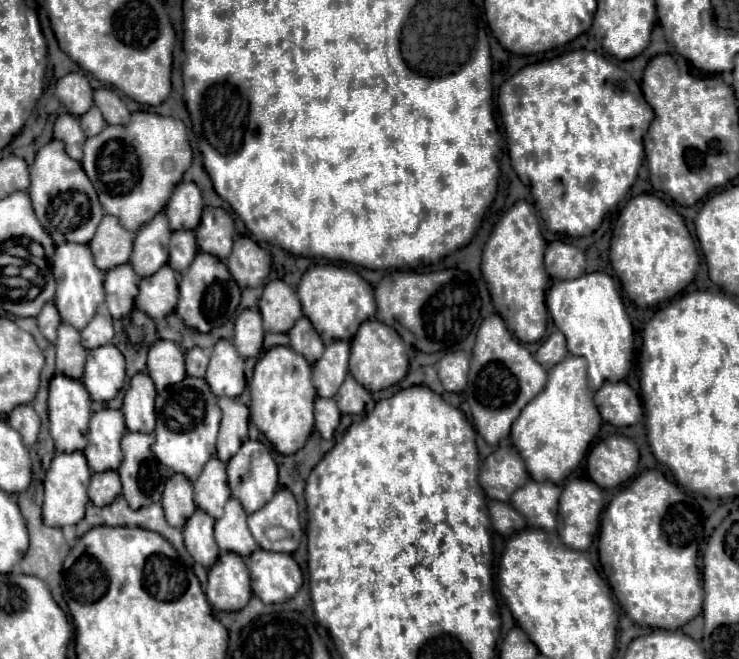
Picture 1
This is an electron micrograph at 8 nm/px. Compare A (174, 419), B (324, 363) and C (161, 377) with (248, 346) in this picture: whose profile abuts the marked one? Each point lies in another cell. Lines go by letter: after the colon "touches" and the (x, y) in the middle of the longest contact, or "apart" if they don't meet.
A: apart
B: apart
C: apart

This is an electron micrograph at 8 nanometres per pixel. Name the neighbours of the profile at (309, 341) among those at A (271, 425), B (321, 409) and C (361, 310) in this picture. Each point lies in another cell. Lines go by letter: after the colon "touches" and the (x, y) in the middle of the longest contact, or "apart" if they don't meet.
A: touches (300, 354)
B: apart
C: touches (314, 329)

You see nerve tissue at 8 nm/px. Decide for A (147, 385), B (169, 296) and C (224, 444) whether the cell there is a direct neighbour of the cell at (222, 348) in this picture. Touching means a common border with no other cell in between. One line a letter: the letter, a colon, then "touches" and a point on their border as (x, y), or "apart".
A: apart
B: apart
C: touches (228, 396)

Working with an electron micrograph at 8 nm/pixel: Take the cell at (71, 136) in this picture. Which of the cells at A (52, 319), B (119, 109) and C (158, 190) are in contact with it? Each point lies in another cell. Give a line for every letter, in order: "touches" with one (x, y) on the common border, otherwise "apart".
A: apart
B: apart
C: touches (82, 148)

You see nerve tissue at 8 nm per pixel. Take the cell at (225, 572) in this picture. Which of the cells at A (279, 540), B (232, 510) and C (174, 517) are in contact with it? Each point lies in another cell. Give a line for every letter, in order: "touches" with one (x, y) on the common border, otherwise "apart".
A: apart
B: touches (234, 552)
C: apart

